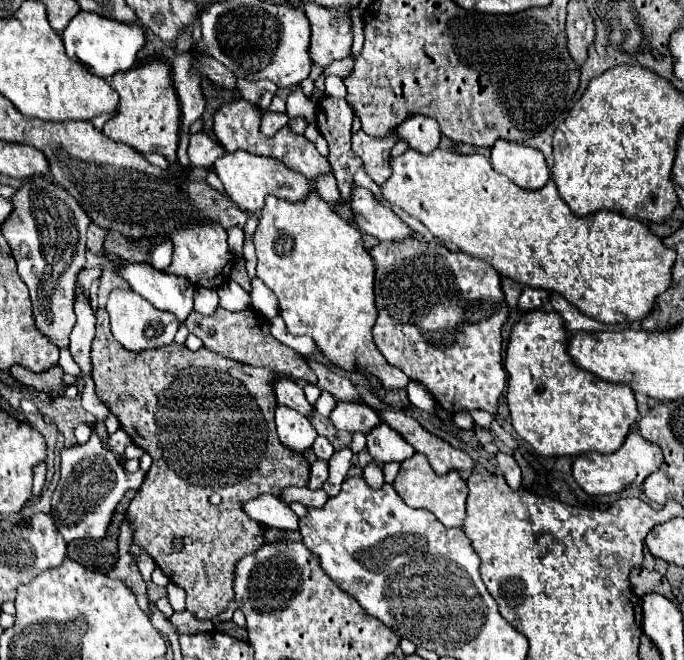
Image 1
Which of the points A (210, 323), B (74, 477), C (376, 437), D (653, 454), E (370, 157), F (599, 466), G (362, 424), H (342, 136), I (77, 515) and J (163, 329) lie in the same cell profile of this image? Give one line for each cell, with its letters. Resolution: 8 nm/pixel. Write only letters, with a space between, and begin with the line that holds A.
A
B I
C
D F
E
G
H
J

